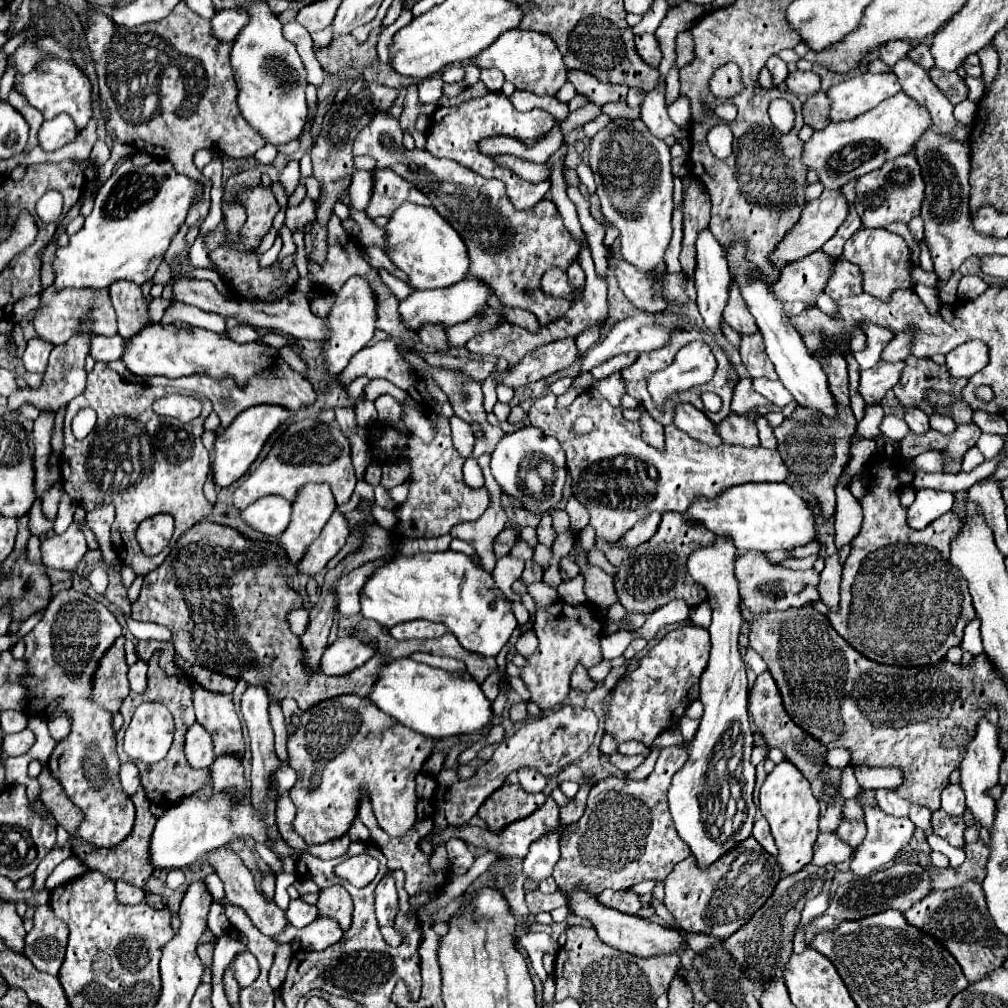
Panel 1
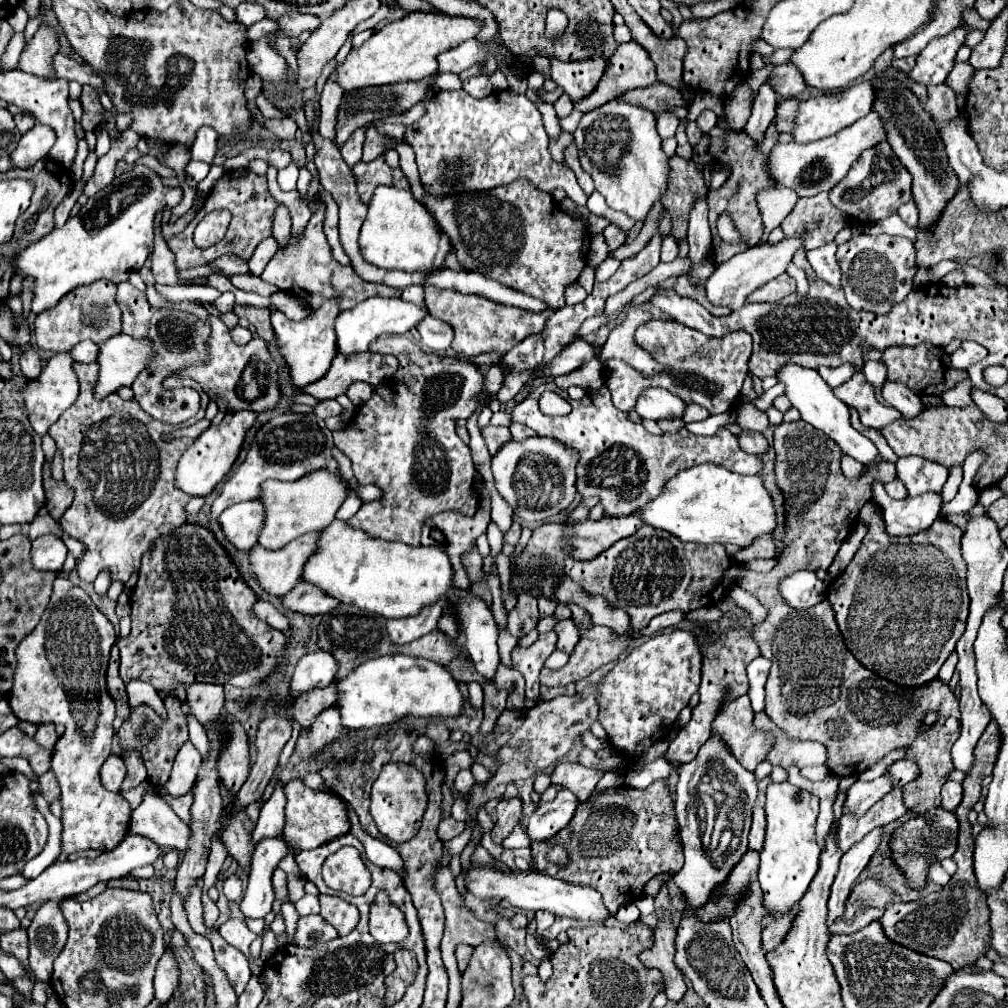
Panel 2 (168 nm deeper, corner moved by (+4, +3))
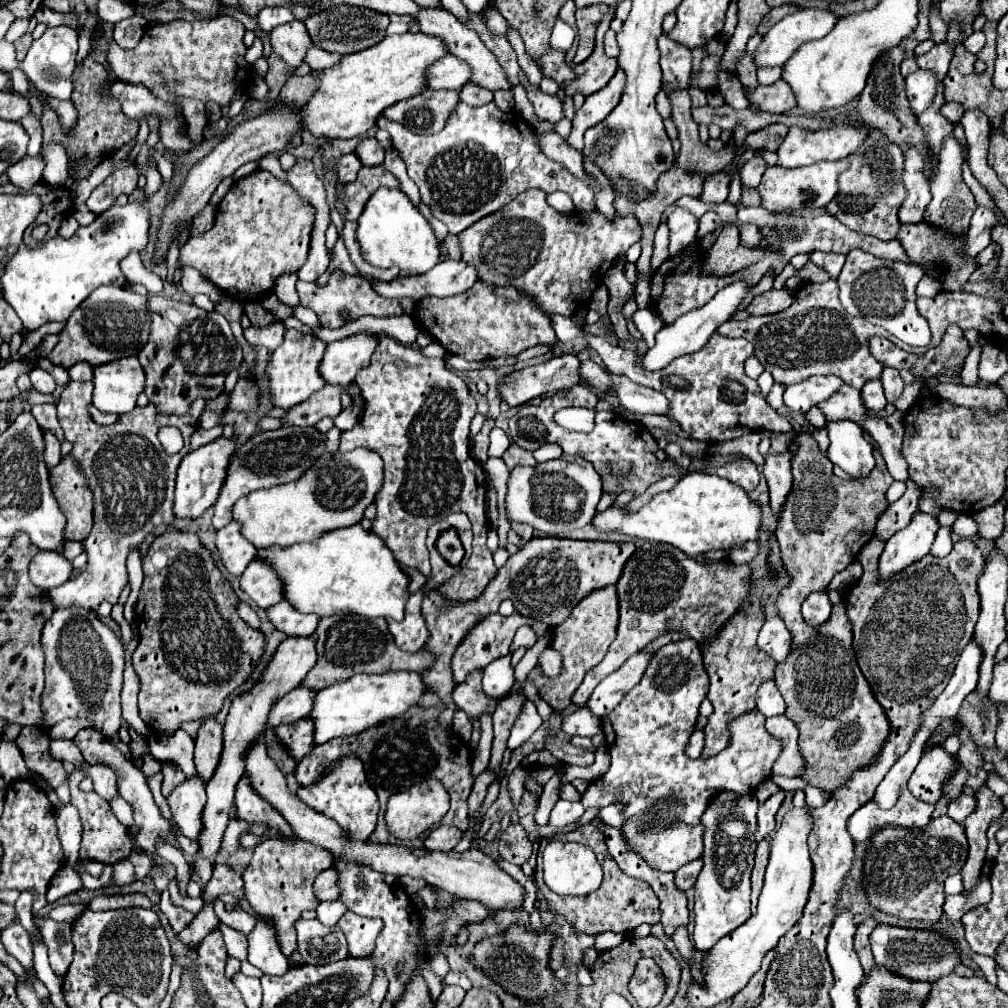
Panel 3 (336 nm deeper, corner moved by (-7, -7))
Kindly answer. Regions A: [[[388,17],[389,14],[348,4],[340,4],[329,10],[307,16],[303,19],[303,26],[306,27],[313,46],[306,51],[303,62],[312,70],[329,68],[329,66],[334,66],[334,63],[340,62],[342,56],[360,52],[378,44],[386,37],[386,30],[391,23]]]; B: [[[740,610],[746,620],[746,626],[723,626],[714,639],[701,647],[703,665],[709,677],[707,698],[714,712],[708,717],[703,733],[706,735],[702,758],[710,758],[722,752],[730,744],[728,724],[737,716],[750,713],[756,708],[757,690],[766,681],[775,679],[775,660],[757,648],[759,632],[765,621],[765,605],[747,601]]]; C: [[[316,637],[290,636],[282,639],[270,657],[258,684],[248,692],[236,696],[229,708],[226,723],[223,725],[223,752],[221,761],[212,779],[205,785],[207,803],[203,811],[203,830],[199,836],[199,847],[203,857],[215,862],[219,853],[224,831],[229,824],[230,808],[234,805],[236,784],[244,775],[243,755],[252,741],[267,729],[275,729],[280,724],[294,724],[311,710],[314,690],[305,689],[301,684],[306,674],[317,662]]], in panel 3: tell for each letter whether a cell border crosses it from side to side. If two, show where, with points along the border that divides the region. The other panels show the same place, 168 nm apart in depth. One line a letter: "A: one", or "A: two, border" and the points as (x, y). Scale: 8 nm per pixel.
A: two, border (313, 46), (317, 46), (327, 52), (338, 53), (341, 56)
B: one
C: two, border (299, 686), (282, 695), (269, 708), (266, 715), (267, 728)

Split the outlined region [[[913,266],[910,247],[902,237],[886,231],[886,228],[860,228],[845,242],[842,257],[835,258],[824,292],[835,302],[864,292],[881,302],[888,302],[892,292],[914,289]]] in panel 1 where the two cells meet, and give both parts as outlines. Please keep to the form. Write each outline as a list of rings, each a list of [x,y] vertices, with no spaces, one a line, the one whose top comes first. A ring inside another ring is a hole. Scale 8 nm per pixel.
[[[860,228],[845,242],[842,258],[861,270],[863,291],[881,302],[888,302],[891,294],[900,289],[914,289],[911,267],[914,266],[910,247],[902,237],[886,231],[886,228]]]
[[[836,257],[824,292],[837,302],[841,298],[864,293],[862,288],[863,279],[859,267],[853,263],[848,263],[842,257]]]

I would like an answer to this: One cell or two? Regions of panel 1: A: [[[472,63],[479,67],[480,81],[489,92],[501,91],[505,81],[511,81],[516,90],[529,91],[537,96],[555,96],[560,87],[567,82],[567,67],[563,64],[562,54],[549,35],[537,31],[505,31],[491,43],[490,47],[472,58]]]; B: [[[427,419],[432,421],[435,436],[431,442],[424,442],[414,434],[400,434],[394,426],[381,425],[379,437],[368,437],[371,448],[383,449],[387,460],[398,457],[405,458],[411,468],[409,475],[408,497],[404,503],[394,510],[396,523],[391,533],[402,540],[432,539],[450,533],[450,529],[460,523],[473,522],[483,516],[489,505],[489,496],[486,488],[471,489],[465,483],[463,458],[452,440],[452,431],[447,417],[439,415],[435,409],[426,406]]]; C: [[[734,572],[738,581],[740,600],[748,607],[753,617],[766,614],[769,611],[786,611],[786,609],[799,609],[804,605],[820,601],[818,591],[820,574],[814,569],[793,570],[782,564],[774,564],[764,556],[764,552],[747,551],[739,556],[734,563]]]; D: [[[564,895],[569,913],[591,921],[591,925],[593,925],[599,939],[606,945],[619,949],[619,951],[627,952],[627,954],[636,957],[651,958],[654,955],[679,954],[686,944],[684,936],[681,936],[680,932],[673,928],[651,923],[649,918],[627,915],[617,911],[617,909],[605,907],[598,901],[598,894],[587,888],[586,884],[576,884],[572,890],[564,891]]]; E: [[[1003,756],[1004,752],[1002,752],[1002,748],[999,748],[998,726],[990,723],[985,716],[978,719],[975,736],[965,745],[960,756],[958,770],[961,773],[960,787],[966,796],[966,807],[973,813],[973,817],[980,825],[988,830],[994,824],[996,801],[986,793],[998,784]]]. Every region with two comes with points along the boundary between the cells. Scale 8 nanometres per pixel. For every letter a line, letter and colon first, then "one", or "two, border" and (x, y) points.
A: two, border (480, 70), (489, 67), (497, 68), (506, 80)
B: one
C: one
D: one
E: one

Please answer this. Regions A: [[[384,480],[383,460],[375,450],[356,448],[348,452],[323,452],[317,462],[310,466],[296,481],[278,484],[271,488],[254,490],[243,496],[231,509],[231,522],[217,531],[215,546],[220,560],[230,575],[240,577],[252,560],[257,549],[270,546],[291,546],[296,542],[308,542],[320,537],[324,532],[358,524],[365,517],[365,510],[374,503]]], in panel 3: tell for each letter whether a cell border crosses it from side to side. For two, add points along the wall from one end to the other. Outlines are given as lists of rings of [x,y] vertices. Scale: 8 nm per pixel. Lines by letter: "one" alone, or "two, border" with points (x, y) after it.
A: two, border (231, 521), (233, 520), (238, 524), (239, 532), (257, 548)

